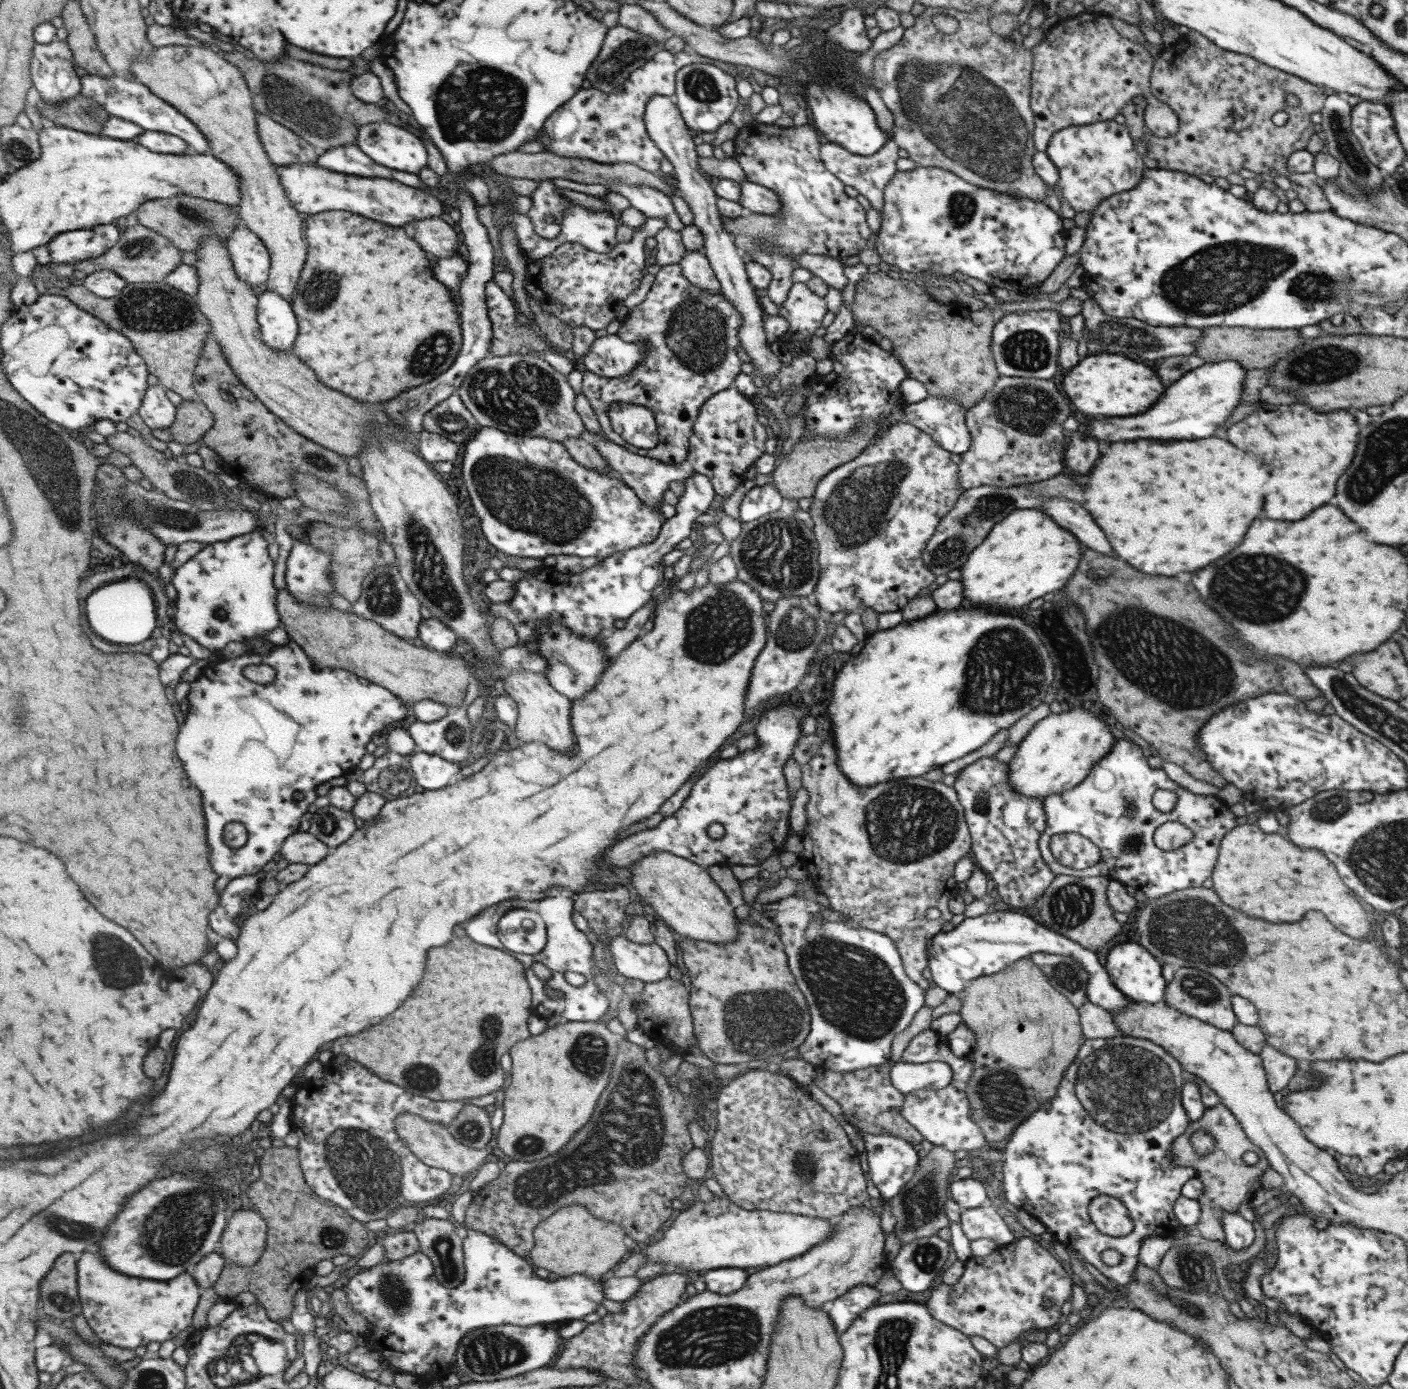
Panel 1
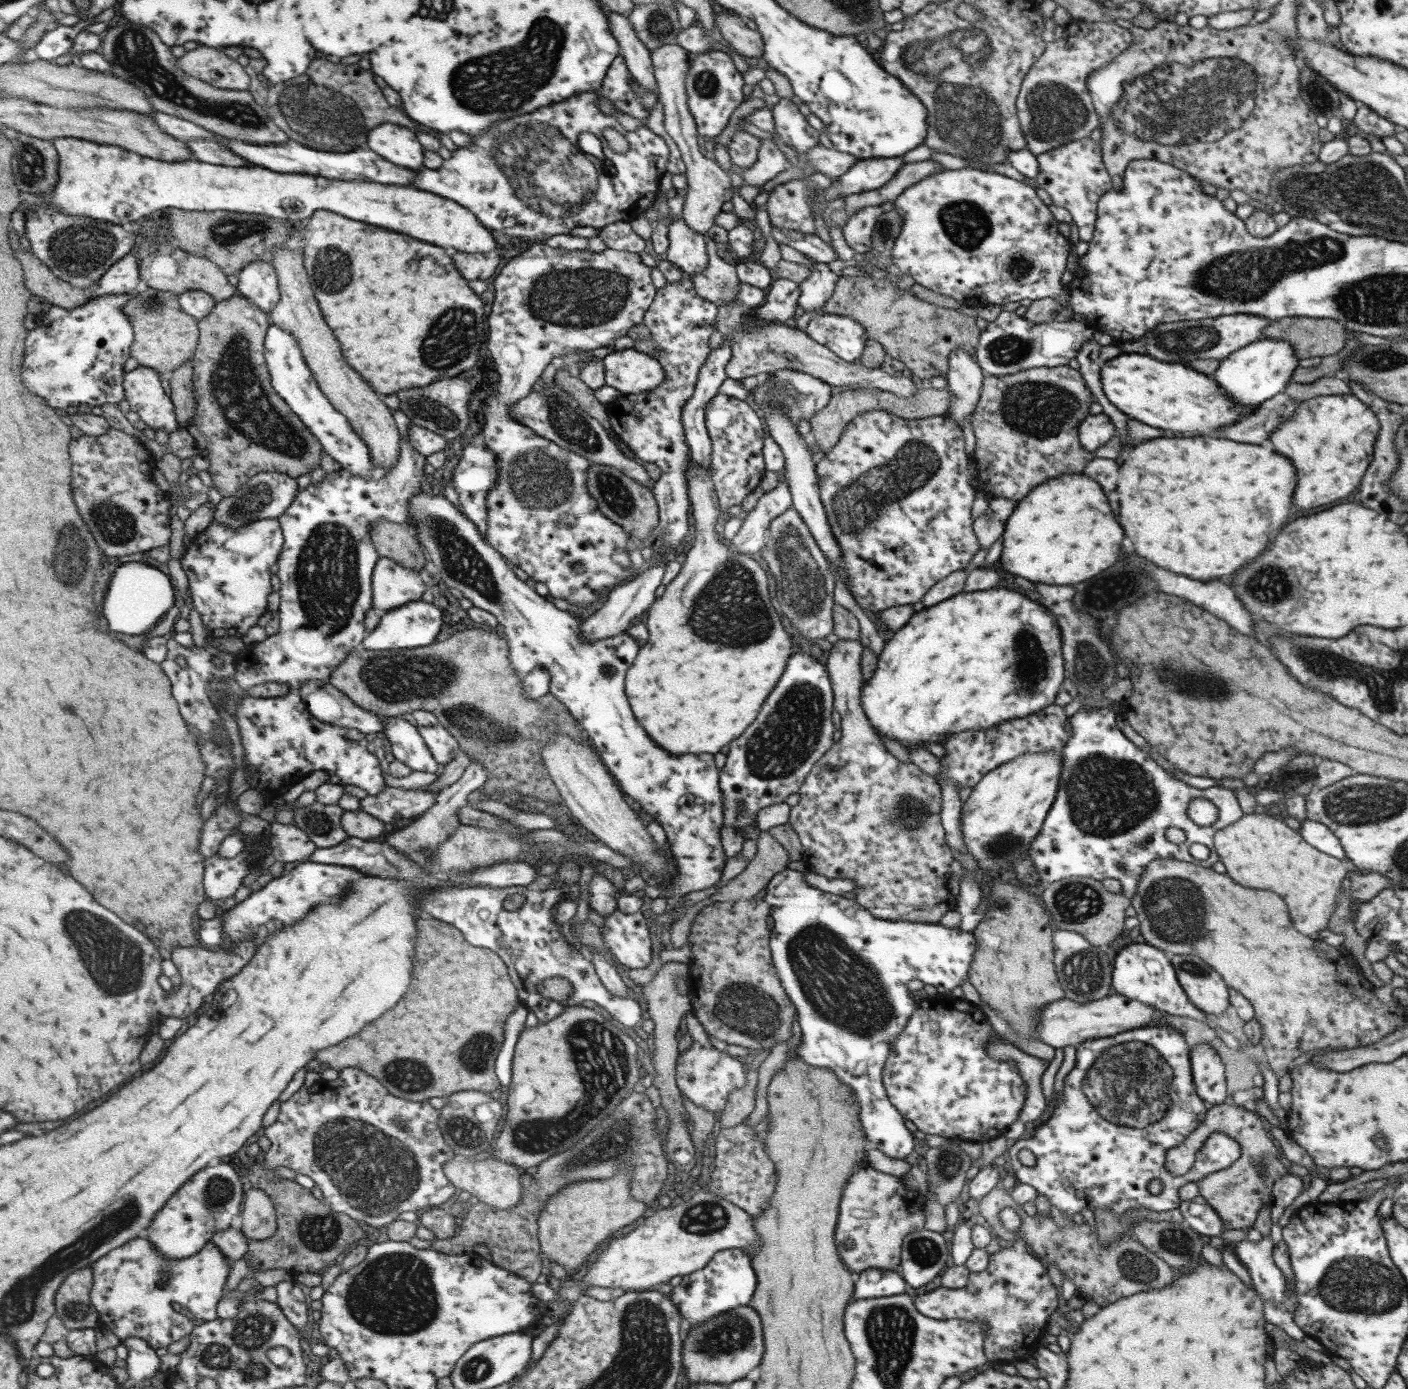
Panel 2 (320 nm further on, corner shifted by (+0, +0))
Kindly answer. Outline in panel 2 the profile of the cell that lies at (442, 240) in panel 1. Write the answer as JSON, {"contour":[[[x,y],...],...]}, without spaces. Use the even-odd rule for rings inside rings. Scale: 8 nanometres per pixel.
{"contour":[[[449,251],[452,263],[466,280],[483,280],[495,274],[499,264],[498,251],[483,253],[464,253]]]}

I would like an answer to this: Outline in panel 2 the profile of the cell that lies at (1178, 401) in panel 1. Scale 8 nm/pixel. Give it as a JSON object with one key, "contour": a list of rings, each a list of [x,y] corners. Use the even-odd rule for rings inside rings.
{"contour":[[[1257,339],[1222,358],[1211,378],[1237,406],[1256,408],[1263,401],[1280,394],[1290,383],[1291,373],[1297,367],[1298,358],[1287,341]]]}

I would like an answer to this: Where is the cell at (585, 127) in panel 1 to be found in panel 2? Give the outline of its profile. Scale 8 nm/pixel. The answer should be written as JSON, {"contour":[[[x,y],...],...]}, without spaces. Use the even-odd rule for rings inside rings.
{"contour":[[[618,54],[609,65],[607,72],[604,74],[601,86],[597,90],[590,90],[589,92],[583,92],[576,95],[572,95],[570,98],[565,98],[558,103],[551,103],[550,105],[539,107],[539,110],[533,110],[531,114],[523,114],[523,116],[515,116],[515,118],[506,118],[505,120],[498,120],[494,122],[489,130],[483,131],[482,133],[473,135],[471,142],[467,146],[457,147],[450,154],[450,157],[443,159],[441,166],[436,169],[427,169],[424,167],[423,170],[418,171],[417,177],[409,183],[409,187],[419,189],[422,191],[427,191],[428,193],[440,196],[441,198],[448,198],[453,202],[463,206],[475,215],[475,218],[491,233],[495,234],[501,241],[510,236],[519,236],[526,239],[529,243],[533,243],[535,240],[544,241],[551,236],[558,234],[568,234],[569,230],[577,228],[577,226],[591,226],[591,228],[601,229],[607,224],[611,224],[615,221],[631,221],[639,215],[643,215],[644,212],[652,206],[654,203],[657,193],[658,193],[658,182],[662,178],[662,174],[665,172],[665,164],[667,164],[667,156],[669,156],[669,150],[663,138],[659,137],[657,134],[653,133],[645,125],[641,125],[640,121],[647,118],[648,110],[657,102],[657,94],[651,91],[646,91],[627,70],[626,64],[622,60],[622,57]],[[600,98],[606,98],[613,108],[617,112],[627,118],[629,125],[619,126],[617,120],[611,115],[606,115],[602,113],[599,108],[597,108],[597,101]],[[604,128],[612,128],[622,134],[628,144],[628,149],[625,153],[617,154],[607,147],[605,139],[603,139],[602,130]],[[580,132],[591,132],[595,138],[599,139],[601,150],[603,153],[603,159],[596,158],[595,156],[582,153],[577,144],[577,135]],[[505,216],[513,218],[515,223],[510,228],[503,227],[503,220]]]}

